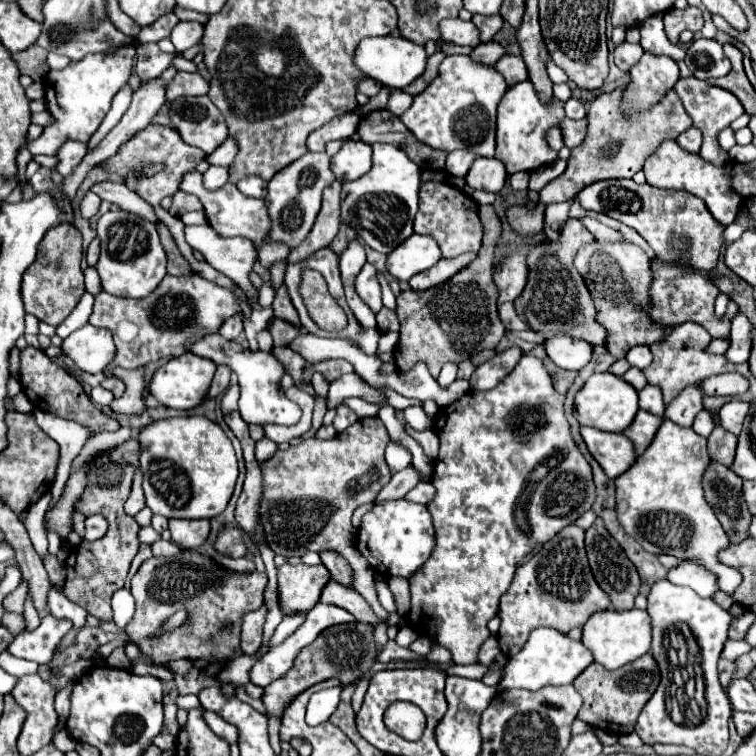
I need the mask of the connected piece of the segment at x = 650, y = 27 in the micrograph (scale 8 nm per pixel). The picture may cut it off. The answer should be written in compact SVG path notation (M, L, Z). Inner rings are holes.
M655 13L639 25L641 31L641 47L645 51L655 51L659 55L667 55L675 61L683 60L686 51L679 45L673 45L663 29L663 13Z

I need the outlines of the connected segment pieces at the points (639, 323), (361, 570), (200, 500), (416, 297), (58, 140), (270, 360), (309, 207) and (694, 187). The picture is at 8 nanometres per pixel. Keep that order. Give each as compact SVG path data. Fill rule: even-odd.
M593 241L583 245L575 255L575 267L583 275L593 301L597 305L597 321L607 329L607 349L617 359L623 359L627 351L635 345L651 345L663 339L665 329L661 325L653 325L647 315L649 305L649 281L651 281L651 267L649 257L641 247L633 245L631 241L617 241L617 243L599 243Z
M365 417L329 441L311 437L287 451L277 451L269 461L261 463L263 499L259 505L265 539L277 555L303 557L307 551L335 551L349 561L355 573L355 589L381 617L374 631L377 656L389 640L389 625L385 625L389 613L377 599L373 567L351 545L351 515L359 505L373 503L377 493L389 483L391 471L383 457L387 443L389 435L383 421L379 417Z
M201 415L171 417L139 431L139 461L147 507L167 519L211 519L227 507L235 481L237 457L223 429Z
M481 205L479 217L483 221L483 245L479 249L477 259L445 281L429 291L401 291L397 295L397 317L401 321L401 339L395 349L397 369L409 371L417 361L425 361L431 375L439 375L441 367L447 361L461 363L471 357L471 353L479 353L483 349L495 349L501 337L505 335L505 327L497 313L497 297L499 289L493 281L493 261L495 247L501 237L503 223L499 221L493 205Z
M121 47L115 53L89 53L81 61L71 63L61 71L49 71L45 79L45 100L49 113L55 113L55 123L45 127L41 137L31 141L27 149L33 155L57 155L65 139L87 143L111 109L115 93L127 85L131 77L133 57L133 47Z
M213 333L209 337L201 337L197 345L191 349L199 357L207 357L217 365L227 363L235 373L237 373L238 384L240 386L240 398L238 407L243 421L247 425L267 425L267 423L277 423L277 425L295 425L301 419L301 409L295 407L293 401L287 401L279 379L285 375L285 367L267 351L251 351L249 347L241 347L237 341L225 341L219 333Z
M305 153L301 159L281 169L281 173L277 173L277 177L269 181L265 205L269 209L271 229L269 229L269 237L265 237L265 243L279 241L283 245L291 245L293 249L307 237L321 209L321 193L327 185L335 181L333 171L329 169L329 161L331 157L327 153Z
M665 141L643 165L643 173L649 185L665 189L683 189L687 193L701 197L707 203L711 215L723 225L731 225L743 203L753 197L753 193L745 189L745 181L753 181L753 177L749 177L753 169L755 165L751 161L729 161L723 167L715 167L709 161L705 161L699 153L685 153L685 149L681 149L675 141Z

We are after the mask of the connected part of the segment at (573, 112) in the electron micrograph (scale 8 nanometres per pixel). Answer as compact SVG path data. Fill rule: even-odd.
M571 97L571 99L565 103L565 113L567 113L569 119L583 119L583 117L587 115L587 111L585 111L583 105L581 105L581 101L575 99L575 97Z

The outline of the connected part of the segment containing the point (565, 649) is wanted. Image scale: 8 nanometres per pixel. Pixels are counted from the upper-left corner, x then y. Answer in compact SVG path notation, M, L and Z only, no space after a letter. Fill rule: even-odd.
M537 627L533 629L529 641L523 645L523 649L509 657L505 665L505 675L499 683L499 689L541 689L545 685L565 685L573 683L577 675L581 675L591 663L593 663L593 653L581 643L569 639L565 633L549 627Z

